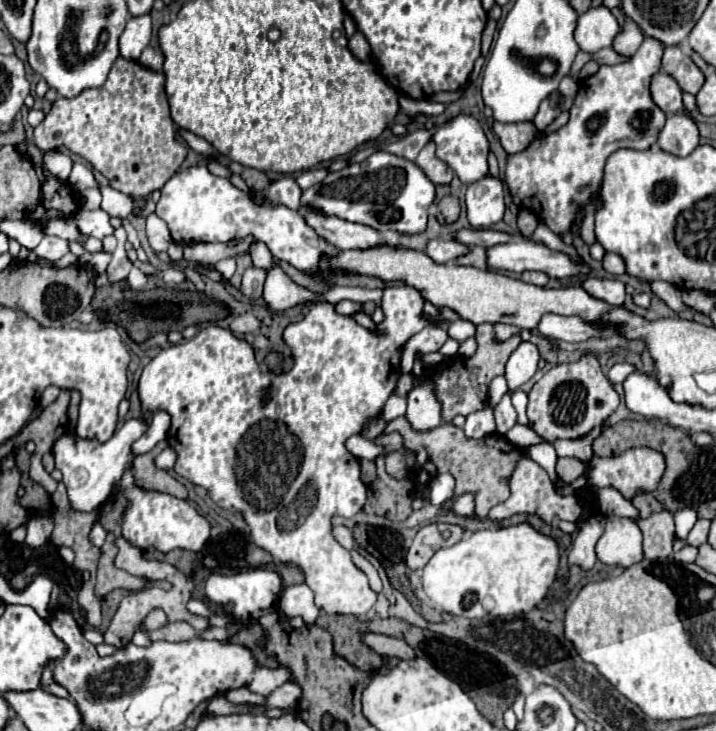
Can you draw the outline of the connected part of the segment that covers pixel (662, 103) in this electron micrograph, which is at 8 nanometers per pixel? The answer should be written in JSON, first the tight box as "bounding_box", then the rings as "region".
{"bounding_box":[650,70,684,114],"region":[[[662,70],[652,76],[650,94],[652,94],[654,104],[666,114],[676,114],[684,108],[682,106],[682,90],[678,88],[676,80]]]}

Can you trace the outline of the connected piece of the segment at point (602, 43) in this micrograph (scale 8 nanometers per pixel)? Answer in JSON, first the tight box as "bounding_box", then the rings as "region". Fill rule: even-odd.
{"bounding_box":[574,8,618,52],"region":[[[590,8],[588,12],[578,16],[578,24],[574,30],[574,38],[580,46],[580,50],[584,52],[598,52],[606,46],[612,44],[614,34],[618,32],[618,24],[614,18],[606,18],[606,16],[598,16],[598,14],[608,14],[610,10],[598,10],[598,8]]]}

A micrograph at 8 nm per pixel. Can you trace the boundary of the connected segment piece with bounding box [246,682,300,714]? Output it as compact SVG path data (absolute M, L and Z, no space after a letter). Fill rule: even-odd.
M286 682L280 688L276 688L274 692L270 692L270 696L266 696L264 704L246 702L246 706L252 708L252 712L256 712L256 714L262 714L262 712L272 710L272 708L288 712L288 710L298 708L298 700L300 700L300 688L294 682Z

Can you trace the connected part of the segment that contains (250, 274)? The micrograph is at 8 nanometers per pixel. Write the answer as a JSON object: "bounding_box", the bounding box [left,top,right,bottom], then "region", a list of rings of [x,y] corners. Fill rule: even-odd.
{"bounding_box":[240,266,266,300],"region":[[[250,266],[246,272],[244,272],[244,278],[242,278],[242,286],[240,286],[240,292],[252,300],[260,298],[262,296],[262,288],[264,288],[264,280],[266,280],[266,270],[264,268],[256,268],[256,266]]]}

